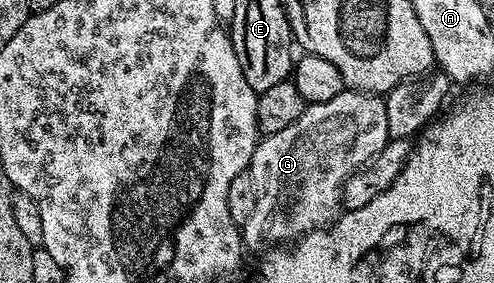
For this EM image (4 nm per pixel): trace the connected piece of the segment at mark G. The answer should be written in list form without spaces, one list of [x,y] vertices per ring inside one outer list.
[[[345,90],[337,94],[337,98],[329,98],[329,102],[304,107],[301,118],[297,118],[293,126],[285,126],[281,134],[262,137],[256,143],[249,165],[253,186],[257,190],[257,206],[253,206],[249,222],[242,225],[244,245],[248,249],[283,246],[317,228],[328,227],[340,211],[343,183],[387,145],[387,130],[386,102],[382,95]]]

